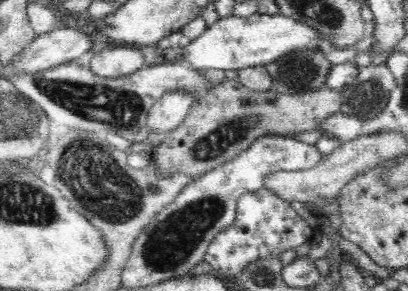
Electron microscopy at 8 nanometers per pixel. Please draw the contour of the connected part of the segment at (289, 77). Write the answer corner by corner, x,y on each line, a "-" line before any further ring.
312,48
311,50
302,50
300,52
290,52
279,60
270,62
266,66
268,74
272,78
272,87
274,91
283,94
304,94
320,89
327,81
330,69
333,66
324,56
323,48

